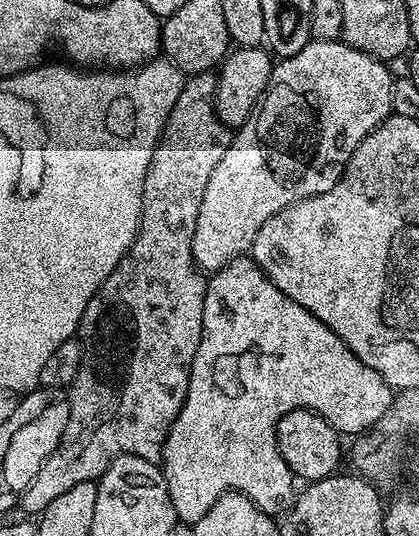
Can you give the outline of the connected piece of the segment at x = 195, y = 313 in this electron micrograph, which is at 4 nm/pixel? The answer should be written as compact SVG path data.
M215 70L203 71L201 75L189 75L182 85L182 93L178 93L178 101L174 101L174 109L170 109L170 117L164 126L163 138L156 146L154 157L150 161L150 169L146 173L146 185L144 186L144 208L140 218L140 232L136 234L136 239L132 242L132 248L124 255L124 260L106 277L106 281L94 293L90 305L86 305L86 313L82 313L82 321L78 332L78 339L81 343L81 364L78 365L77 375L74 377L71 386L67 388L68 397L68 420L66 429L50 457L38 469L38 477L30 481L30 485L25 487L23 495L18 500L19 510L29 511L29 516L39 516L41 511L50 505L50 501L56 500L61 493L67 493L74 485L83 483L96 483L100 476L106 473L106 469L120 455L133 455L142 457L146 461L159 464L164 458L164 446L166 437L174 425L174 421L180 416L180 410L184 404L184 398L190 385L190 369L194 357L198 353L198 345L202 341L202 309L204 308L204 289L206 279L198 270L192 252L192 242L194 241L194 225L198 221L198 209L202 205L202 193L206 193L206 181L210 181L210 173L214 173L214 165L222 161L222 153L231 145L234 135L219 117L216 116L216 81L218 75Z

